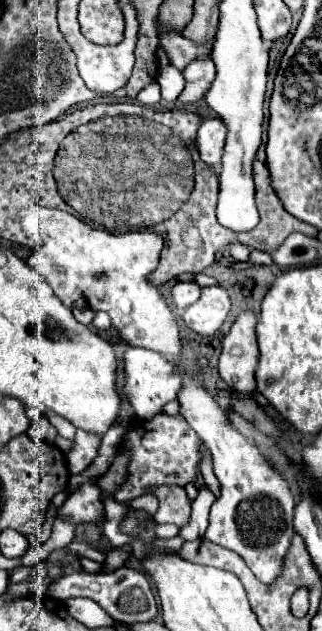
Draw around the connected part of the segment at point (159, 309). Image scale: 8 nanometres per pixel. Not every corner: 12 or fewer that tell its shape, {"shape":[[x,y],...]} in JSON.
{"shape":[[47,210],[29,266],[65,306],[105,310],[171,364],[177,322],[147,274],[157,232]]}

